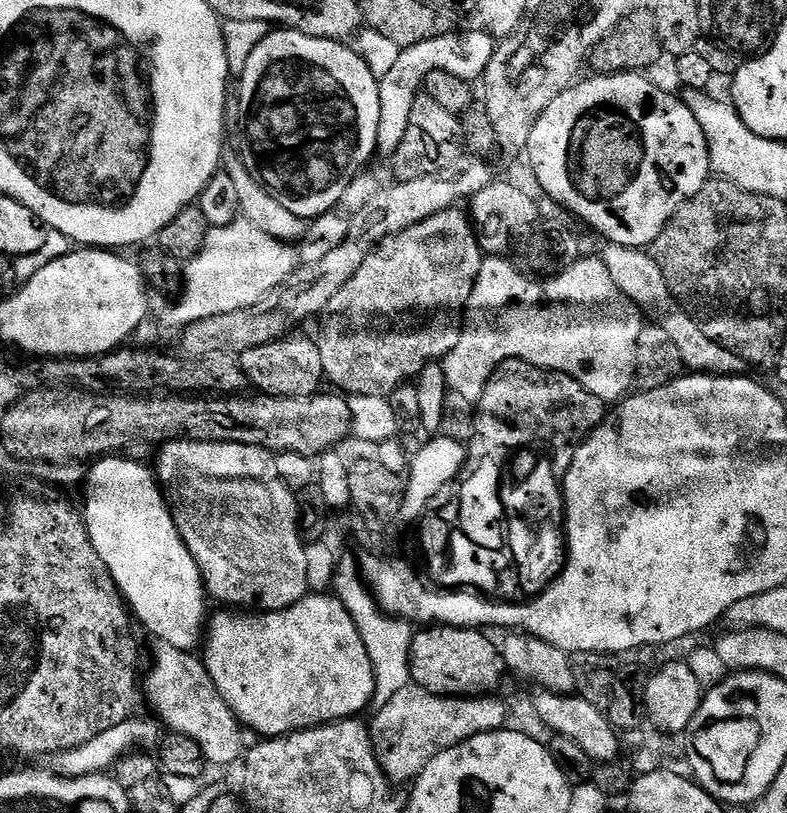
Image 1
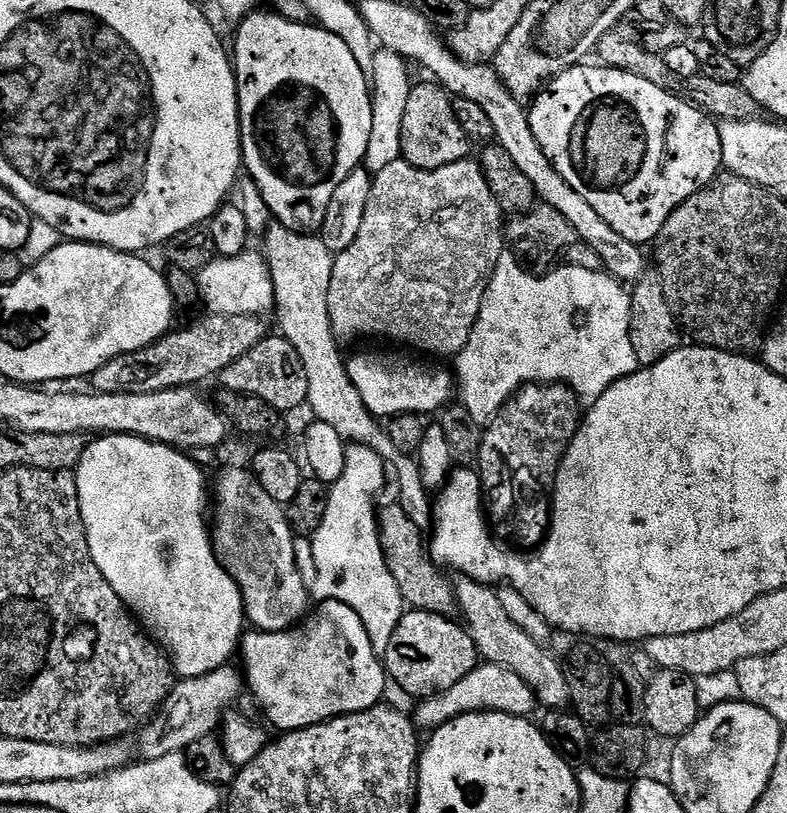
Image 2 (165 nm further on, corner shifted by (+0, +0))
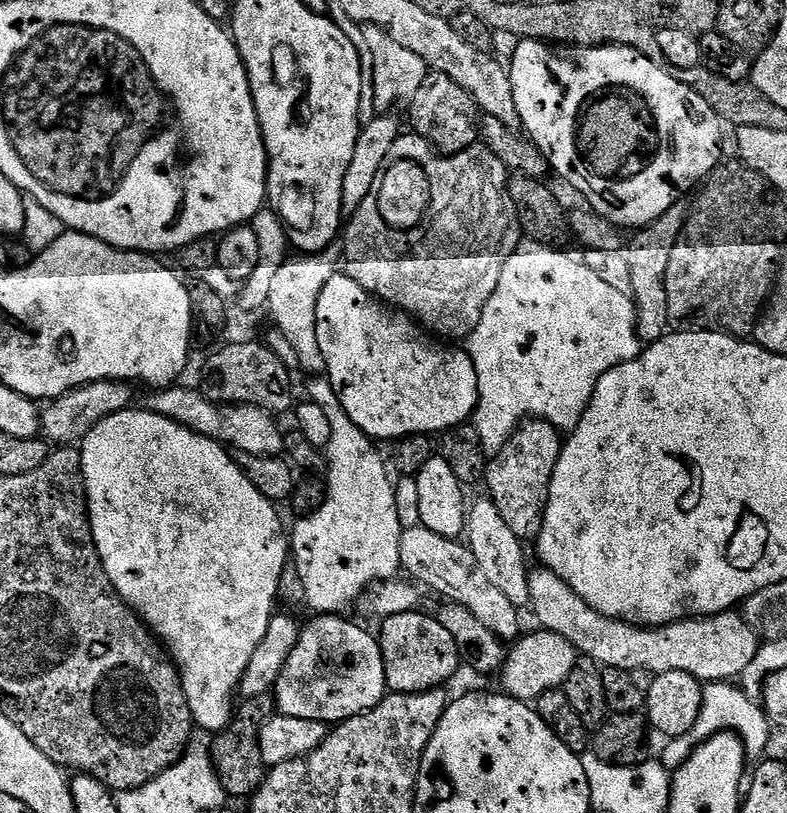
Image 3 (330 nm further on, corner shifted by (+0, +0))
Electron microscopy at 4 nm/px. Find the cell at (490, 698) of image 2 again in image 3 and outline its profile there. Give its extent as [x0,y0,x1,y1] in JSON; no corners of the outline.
[499,630,578,702]

